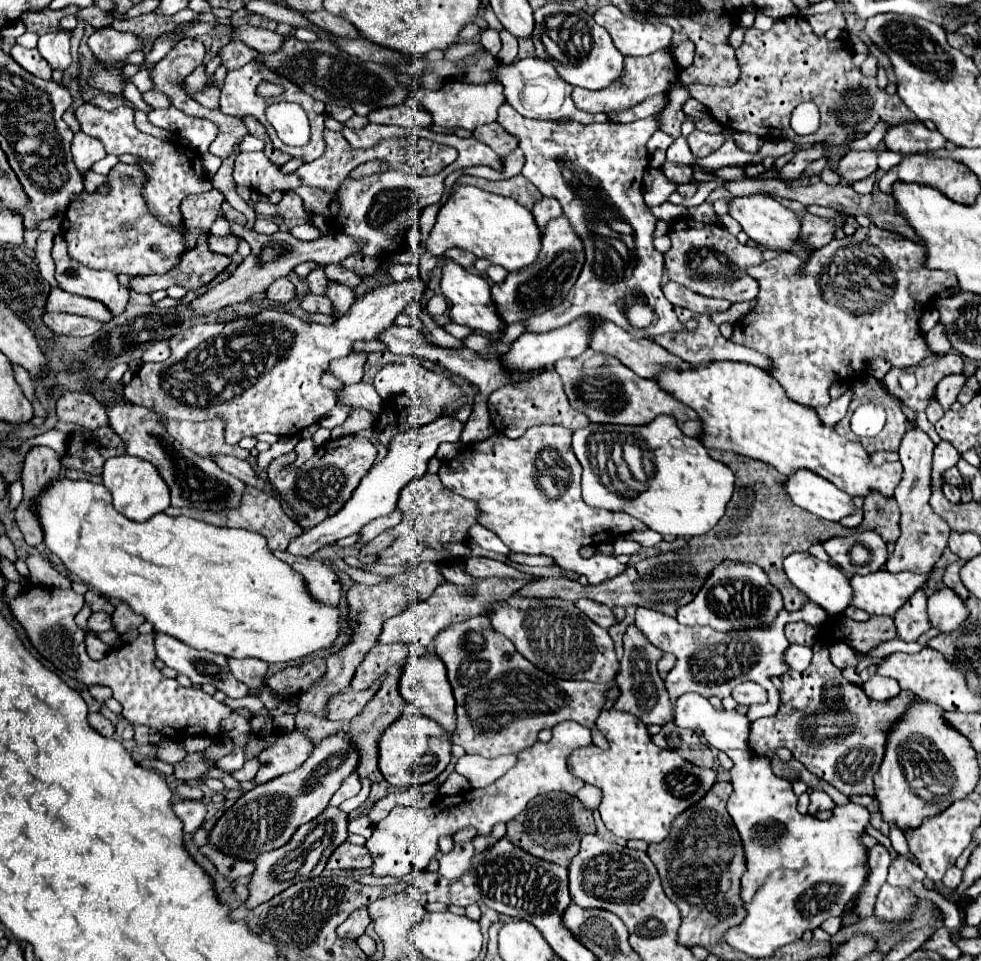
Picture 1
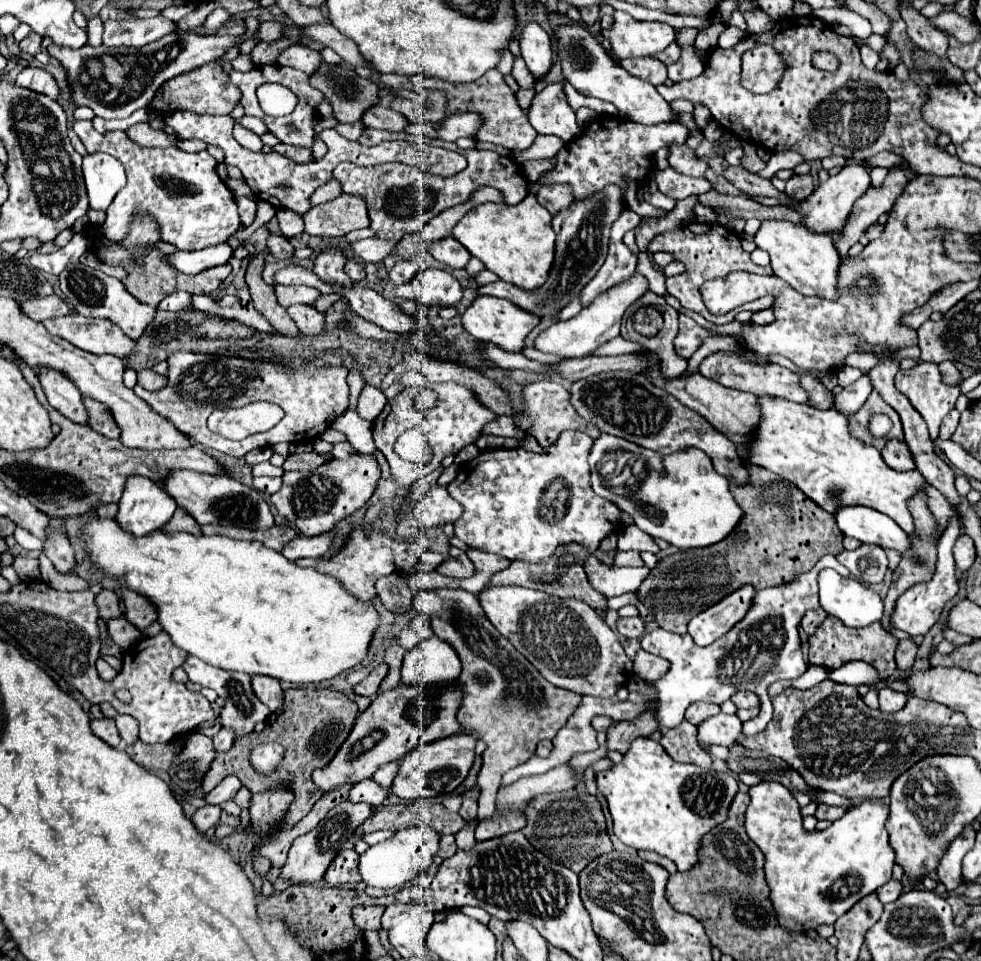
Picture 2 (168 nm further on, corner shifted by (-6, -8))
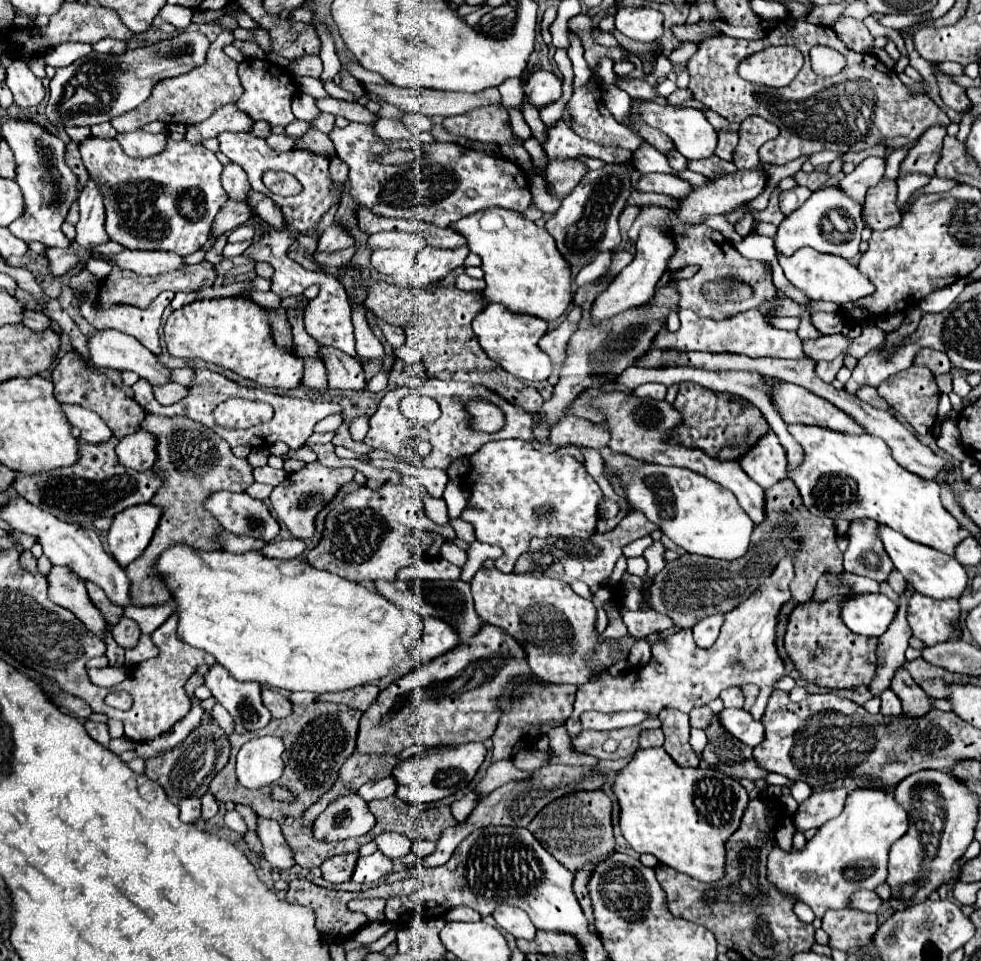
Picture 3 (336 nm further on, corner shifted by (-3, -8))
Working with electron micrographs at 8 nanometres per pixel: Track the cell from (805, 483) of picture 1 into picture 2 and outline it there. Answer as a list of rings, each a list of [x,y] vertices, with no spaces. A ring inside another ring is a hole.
[[[844,507],[834,517],[840,531],[848,537],[858,539],[860,543],[874,543],[884,549],[894,549],[902,557],[912,547],[910,537],[888,515],[882,515],[870,507]]]

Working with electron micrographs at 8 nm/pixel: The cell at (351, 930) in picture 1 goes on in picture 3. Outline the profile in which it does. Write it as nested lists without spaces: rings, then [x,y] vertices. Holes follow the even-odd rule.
[[[355,899],[347,905],[351,911],[359,911],[367,915],[369,921],[385,921],[385,899]]]

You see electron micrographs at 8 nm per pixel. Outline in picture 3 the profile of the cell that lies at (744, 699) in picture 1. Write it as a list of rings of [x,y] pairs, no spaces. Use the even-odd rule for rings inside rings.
[[[729,687],[721,693],[725,707],[743,707],[743,691],[739,687]]]

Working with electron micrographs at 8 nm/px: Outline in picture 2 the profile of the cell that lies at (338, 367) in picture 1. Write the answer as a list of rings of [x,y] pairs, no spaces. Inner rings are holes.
[[[366,385],[364,391],[360,393],[360,401],[358,401],[358,409],[356,413],[366,419],[366,421],[374,421],[376,415],[380,413],[380,409],[386,405],[386,397],[380,389]]]

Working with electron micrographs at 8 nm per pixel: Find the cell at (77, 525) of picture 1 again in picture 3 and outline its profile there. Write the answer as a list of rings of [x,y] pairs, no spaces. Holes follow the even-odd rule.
[[[171,545],[167,547],[159,557],[157,557],[157,571],[161,575],[161,579],[165,581],[167,589],[171,591],[171,599],[175,601],[175,615],[179,619],[177,623],[177,635],[183,643],[203,649],[209,655],[215,657],[215,661],[225,667],[229,671],[231,677],[239,679],[239,681],[257,681],[261,685],[269,685],[269,687],[277,687],[277,689],[287,689],[287,691],[315,691],[315,693],[327,693],[327,691],[345,691],[357,685],[365,685],[371,681],[377,681],[379,677],[385,677],[391,667],[395,665],[393,659],[393,643],[399,639],[401,643],[409,641],[409,647],[413,647],[419,637],[421,637],[421,617],[413,611],[403,611],[397,605],[393,605],[391,601],[383,599],[379,593],[367,589],[361,583],[353,583],[347,581],[335,573],[329,571],[321,571],[311,567],[307,561],[303,559],[289,559],[289,561],[279,561],[279,559],[267,559],[265,555],[261,555],[259,551],[247,551],[241,555],[229,553],[225,549],[217,549],[217,551],[199,551],[187,545]]]

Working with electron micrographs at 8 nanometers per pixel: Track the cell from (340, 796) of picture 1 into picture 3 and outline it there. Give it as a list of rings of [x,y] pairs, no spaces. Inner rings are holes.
[[[385,777],[385,779],[377,779],[377,781],[369,781],[369,783],[361,785],[357,795],[369,803],[369,801],[375,801],[375,799],[387,799],[389,795],[395,793],[395,789],[397,789],[395,779]]]

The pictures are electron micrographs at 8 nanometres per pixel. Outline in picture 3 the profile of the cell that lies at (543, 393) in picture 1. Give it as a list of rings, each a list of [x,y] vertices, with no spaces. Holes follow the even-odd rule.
[[[563,415],[553,427],[551,427],[551,445],[583,445],[601,451],[611,441],[611,433],[601,425],[593,423],[589,419],[577,417],[577,415]]]

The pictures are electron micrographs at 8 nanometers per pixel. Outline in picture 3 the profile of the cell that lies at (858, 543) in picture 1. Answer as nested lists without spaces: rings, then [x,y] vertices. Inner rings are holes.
[[[853,521],[849,527],[849,547],[845,551],[843,569],[855,575],[865,575],[875,581],[885,581],[893,563],[885,553],[881,541],[875,537],[875,521]]]

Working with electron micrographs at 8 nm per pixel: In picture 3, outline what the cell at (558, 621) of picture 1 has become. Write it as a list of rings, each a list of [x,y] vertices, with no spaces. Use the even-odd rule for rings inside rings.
[[[479,569],[471,581],[471,591],[475,599],[475,609],[479,617],[499,629],[503,629],[507,635],[517,639],[525,651],[525,659],[529,663],[529,669],[547,683],[571,683],[571,685],[583,685],[597,679],[599,673],[593,671],[593,659],[587,659],[587,655],[595,655],[595,647],[599,643],[601,633],[597,631],[597,609],[591,601],[579,597],[567,583],[553,581],[547,577],[533,577],[533,575],[517,575],[517,573],[501,573],[499,569]]]

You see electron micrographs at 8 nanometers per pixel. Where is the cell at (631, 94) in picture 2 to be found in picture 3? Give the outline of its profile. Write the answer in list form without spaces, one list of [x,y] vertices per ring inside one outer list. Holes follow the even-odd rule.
[[[633,99],[631,109],[635,111],[635,115],[639,115],[639,119],[643,119],[643,123],[667,133],[673,139],[677,151],[685,155],[687,159],[705,159],[713,155],[715,145],[717,145],[717,133],[699,109],[659,105],[655,101],[643,101],[643,99]]]

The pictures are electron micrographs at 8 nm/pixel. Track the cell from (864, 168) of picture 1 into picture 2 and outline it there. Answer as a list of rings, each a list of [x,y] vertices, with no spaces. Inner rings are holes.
[[[846,165],[838,175],[830,177],[826,183],[820,183],[814,193],[810,197],[806,197],[802,203],[794,205],[790,201],[779,201],[775,198],[764,198],[764,197],[752,197],[755,201],[765,206],[784,205],[792,207],[794,211],[798,211],[802,215],[802,223],[806,229],[814,231],[814,233],[836,233],[840,235],[844,225],[846,225],[846,219],[850,217],[850,211],[852,211],[852,205],[856,203],[856,199],[870,187],[870,173],[864,165]]]

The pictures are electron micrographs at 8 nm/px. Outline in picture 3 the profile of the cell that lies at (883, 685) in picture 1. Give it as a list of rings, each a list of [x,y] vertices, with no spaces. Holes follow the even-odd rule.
[[[887,689],[883,691],[881,697],[881,715],[899,715],[901,713],[901,703],[899,703],[899,697]]]

